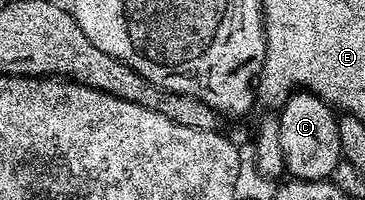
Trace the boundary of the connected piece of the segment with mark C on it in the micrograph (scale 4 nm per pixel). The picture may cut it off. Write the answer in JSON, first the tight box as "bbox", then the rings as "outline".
{"bbox":[278,90,341,180],"outline":[[[306,90],[296,91],[278,113],[281,149],[286,171],[297,180],[327,180],[341,163],[336,109]]]}

